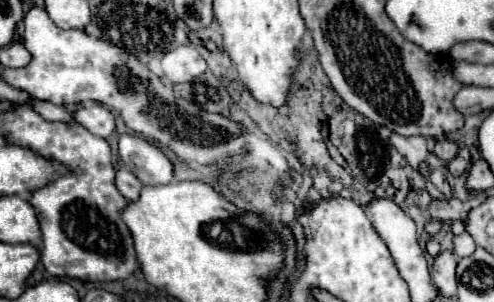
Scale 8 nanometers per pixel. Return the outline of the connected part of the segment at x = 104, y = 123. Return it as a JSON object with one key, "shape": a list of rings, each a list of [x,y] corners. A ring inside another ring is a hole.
{"shape":[[[86,103],[74,113],[74,121],[84,125],[92,135],[98,137],[108,137],[114,131],[114,115],[104,109],[100,103]]]}

